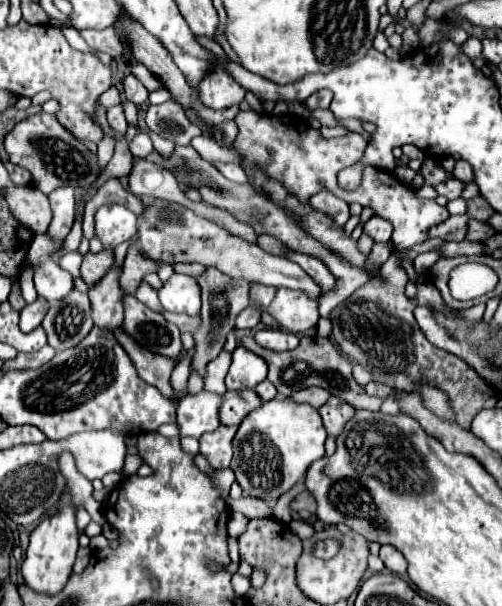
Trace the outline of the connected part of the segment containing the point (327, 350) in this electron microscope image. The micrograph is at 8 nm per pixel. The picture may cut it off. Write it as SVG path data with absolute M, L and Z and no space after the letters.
M314 335L314 337L302 337L302 339L300 339L300 345L298 345L296 349L292 349L292 351L282 351L282 353L270 351L270 349L264 349L264 347L256 345L252 337L242 337L242 339L240 339L240 345L248 347L250 351L254 351L256 355L260 355L260 357L268 363L268 367L270 367L270 371L268 371L268 381L276 387L276 391L278 391L282 397L290 395L292 391L300 391L300 389L306 389L306 387L316 385L316 387L322 387L322 389L330 391L332 395L344 399L346 403L354 405L356 409L380 411L382 399L380 399L380 397L370 397L370 395L366 395L366 391L364 391L364 389L354 381L354 377L352 377L352 361L350 361L346 355L342 355L342 353L332 345L330 339L322 339L322 337L318 337L318 335Z

